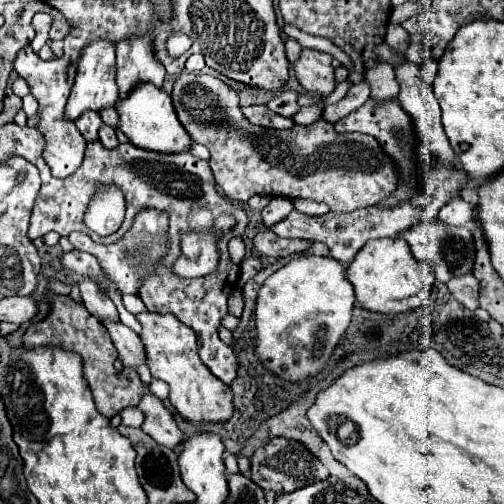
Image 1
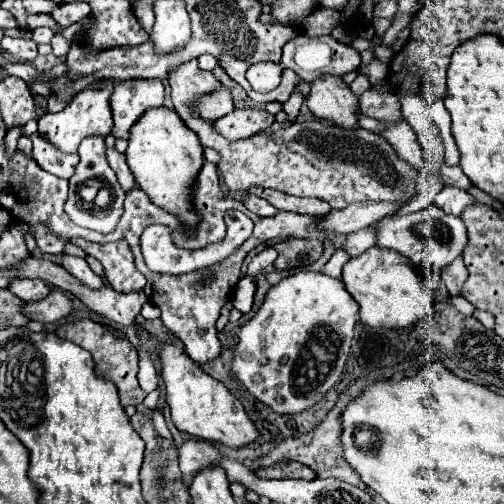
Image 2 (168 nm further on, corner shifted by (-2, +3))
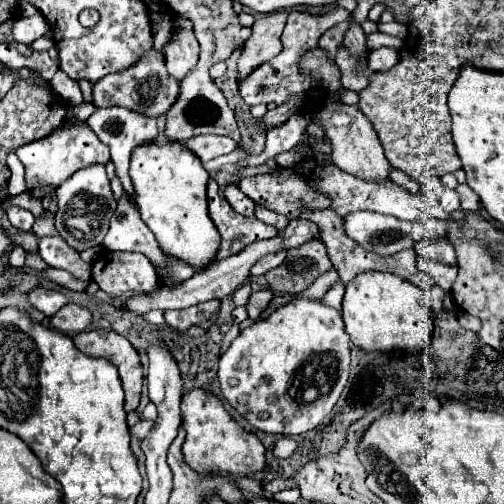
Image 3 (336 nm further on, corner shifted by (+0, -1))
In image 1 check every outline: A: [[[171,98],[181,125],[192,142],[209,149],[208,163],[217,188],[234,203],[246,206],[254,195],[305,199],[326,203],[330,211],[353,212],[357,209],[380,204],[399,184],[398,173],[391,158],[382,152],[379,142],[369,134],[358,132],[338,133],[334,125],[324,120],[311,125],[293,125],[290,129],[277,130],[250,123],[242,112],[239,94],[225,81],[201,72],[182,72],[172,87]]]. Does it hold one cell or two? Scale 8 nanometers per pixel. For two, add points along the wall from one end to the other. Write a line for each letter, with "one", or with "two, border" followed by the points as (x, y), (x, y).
A: one

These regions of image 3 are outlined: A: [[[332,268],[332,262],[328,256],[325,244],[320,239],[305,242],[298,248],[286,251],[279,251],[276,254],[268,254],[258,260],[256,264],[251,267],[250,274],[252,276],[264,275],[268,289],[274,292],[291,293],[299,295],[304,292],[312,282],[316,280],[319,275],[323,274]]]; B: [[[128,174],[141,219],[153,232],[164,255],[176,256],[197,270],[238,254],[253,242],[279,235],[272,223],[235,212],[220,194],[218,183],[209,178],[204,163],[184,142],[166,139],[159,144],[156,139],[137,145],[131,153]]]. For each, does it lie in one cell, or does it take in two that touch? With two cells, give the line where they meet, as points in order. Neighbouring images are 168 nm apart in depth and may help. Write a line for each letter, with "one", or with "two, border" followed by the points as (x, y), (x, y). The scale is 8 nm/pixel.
A: two, border (287, 252), (285, 258), (278, 265), (263, 274)
B: two, border (209, 178), (205, 189), (207, 212), (219, 236), (219, 243), (213, 255), (214, 260)

